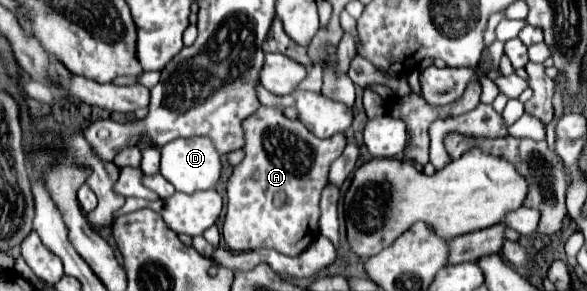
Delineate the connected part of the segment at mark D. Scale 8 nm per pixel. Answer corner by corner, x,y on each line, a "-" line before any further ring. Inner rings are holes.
194,136
194,138
178,138
170,144
160,148
162,160
160,160
160,174
178,190
184,194
194,194
196,190
210,190
216,186
222,174
222,156
216,150
214,142
206,136

